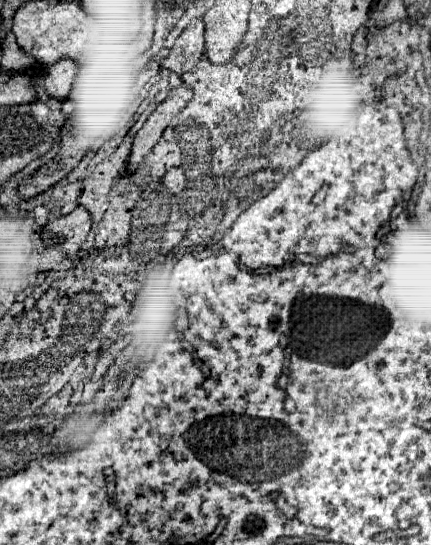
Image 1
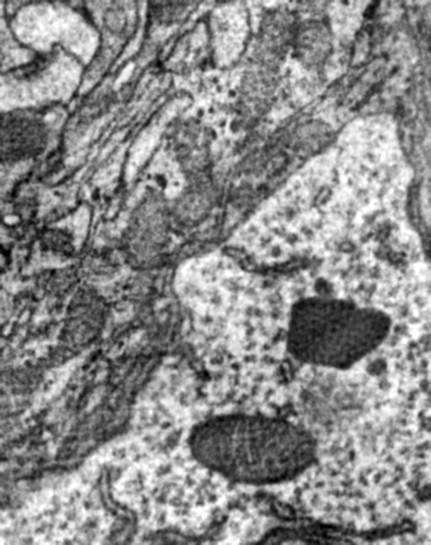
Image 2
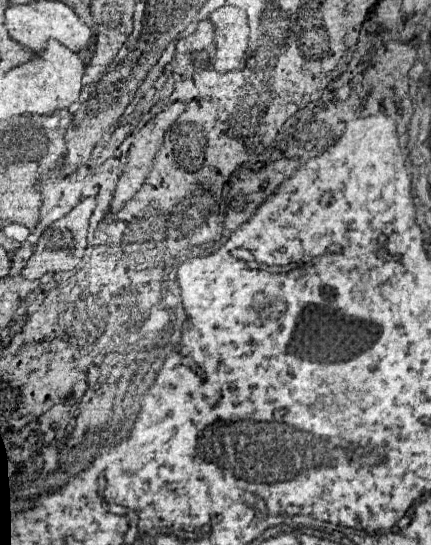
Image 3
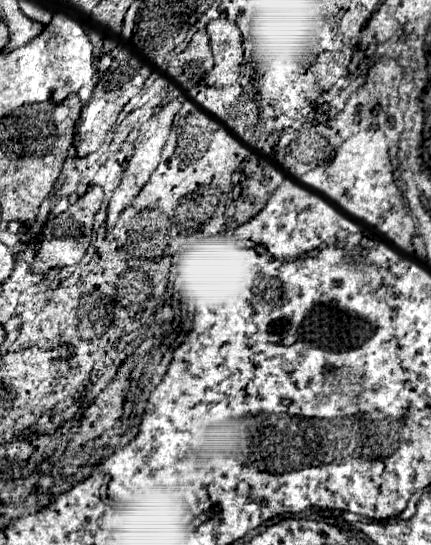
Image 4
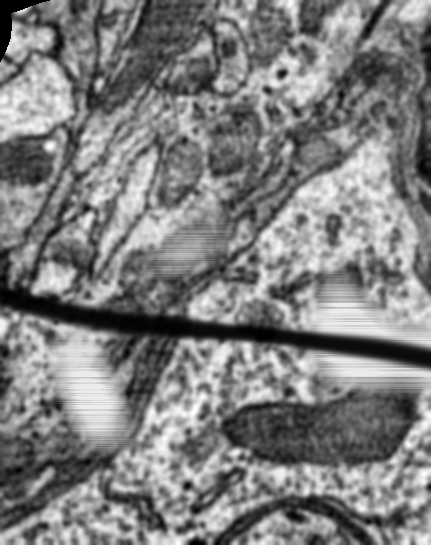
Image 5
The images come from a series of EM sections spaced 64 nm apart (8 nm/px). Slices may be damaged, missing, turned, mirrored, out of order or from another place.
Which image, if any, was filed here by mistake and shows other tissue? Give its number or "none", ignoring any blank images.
none

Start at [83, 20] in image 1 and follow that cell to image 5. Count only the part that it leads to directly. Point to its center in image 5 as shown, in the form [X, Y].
[17, 40]

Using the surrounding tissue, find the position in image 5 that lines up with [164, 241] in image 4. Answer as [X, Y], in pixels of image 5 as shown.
[152, 278]

